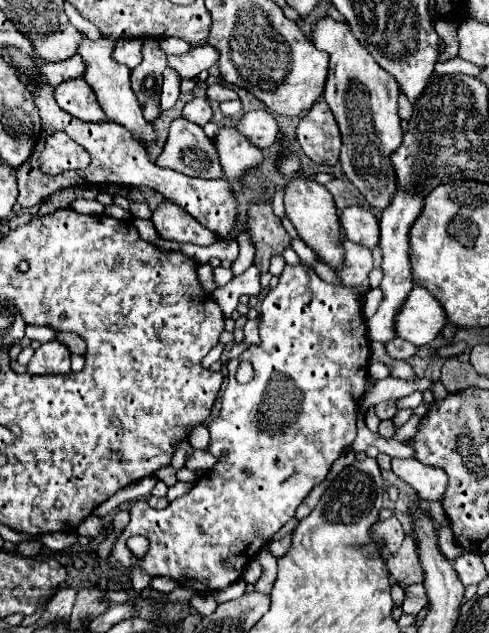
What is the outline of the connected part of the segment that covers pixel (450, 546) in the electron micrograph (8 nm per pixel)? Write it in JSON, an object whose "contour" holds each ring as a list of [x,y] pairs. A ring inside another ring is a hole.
{"contour":[[[439,526],[439,548],[449,560],[457,560],[459,554],[463,552],[463,548],[455,542],[451,528],[445,528],[445,526]]]}

